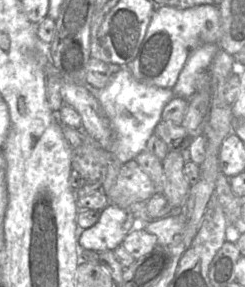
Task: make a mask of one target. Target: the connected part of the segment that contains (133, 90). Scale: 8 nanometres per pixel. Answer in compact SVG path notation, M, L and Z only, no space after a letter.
M128 66L113 74L112 81L103 89L90 91L97 97L114 132L111 153L120 164L135 159L146 148L146 143L162 120L165 105L175 97L172 89L147 85L136 80Z

